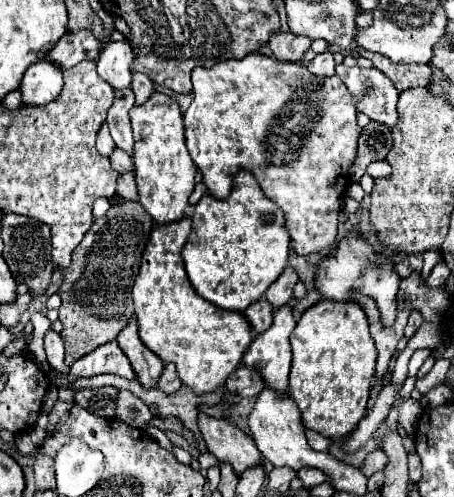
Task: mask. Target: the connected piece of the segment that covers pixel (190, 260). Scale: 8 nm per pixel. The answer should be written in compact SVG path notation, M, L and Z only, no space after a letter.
M239 170L233 178L231 194L223 200L205 194L195 204L191 220L193 220L193 230L183 248L183 262L191 286L207 302L225 310L243 312L249 304L261 300L265 290L285 270L287 256L289 256L289 242L291 242L289 230L285 230L285 214L281 214L281 208L277 208L277 204L273 204L273 200L265 196L265 192L261 190L259 182L251 172Z

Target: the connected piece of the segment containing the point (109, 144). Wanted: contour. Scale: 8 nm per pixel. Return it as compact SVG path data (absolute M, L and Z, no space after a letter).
M103 124L103 126L99 128L95 148L97 148L97 152L99 152L99 154L103 154L103 156L109 156L109 154L113 152L115 142L113 142L113 138L111 138L111 134L109 134L109 126L107 126L107 124Z

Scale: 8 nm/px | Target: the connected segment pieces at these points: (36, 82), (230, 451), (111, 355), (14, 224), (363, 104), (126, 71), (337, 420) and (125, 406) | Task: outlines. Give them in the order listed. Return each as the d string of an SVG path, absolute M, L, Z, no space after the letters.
M41 60L27 68L19 90L23 94L23 104L41 106L55 100L55 96L61 92L61 86L63 86L61 66L53 64L51 60Z
M199 412L197 426L207 444L207 450L219 462L229 462L237 474L261 460L261 452L257 450L255 440L229 418L213 418Z
M109 342L105 346L95 348L87 356L73 362L67 373L54 371L51 378L56 385L62 385L75 381L78 378L91 378L99 374L115 374L127 380L137 380L133 366L129 364L129 358L125 358L123 350L117 346L117 342Z
M5 214L3 216L3 232L1 238L5 242L5 250L3 250L3 258L7 262L7 266L11 268L13 276L17 282L23 282L29 286L29 292L33 296L39 296L47 290L49 282L51 282L51 274L53 274L53 260L51 260L51 234L49 234L49 226L19 214Z
M337 66L339 78L345 82L353 96L353 104L357 112L367 114L371 120L387 124L393 128L397 124L397 98L399 92L393 82L375 68L359 68L359 66Z
M109 42L109 44L101 50L101 54L99 54L99 58L97 58L97 74L99 74L111 88L115 88L115 90L125 90L125 88L131 88L131 76L133 76L131 66L133 66L133 62L135 62L135 56L133 56L133 50L131 50L131 46L129 46L127 42Z
M319 300L301 314L291 334L291 348L293 364L289 390L301 410L305 428L325 438L351 434L367 412L377 364L377 350L373 348L369 322L361 304L351 300Z
M119 390L119 402L117 402L117 420L123 420L125 424L133 426L133 428L141 428L145 422L149 422L153 418L149 406L137 398L133 392L129 390Z

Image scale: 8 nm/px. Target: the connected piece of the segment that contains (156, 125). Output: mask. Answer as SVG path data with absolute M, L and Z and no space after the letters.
M153 92L153 96L143 106L135 106L129 116L135 138L133 172L139 188L139 202L157 224L177 222L185 218L187 212L191 212L189 196L195 186L193 178L197 170L185 146L185 128L179 104L167 94Z

